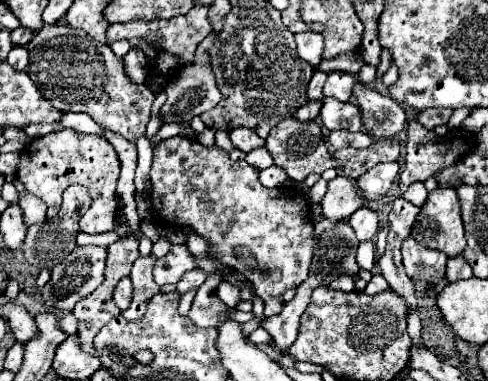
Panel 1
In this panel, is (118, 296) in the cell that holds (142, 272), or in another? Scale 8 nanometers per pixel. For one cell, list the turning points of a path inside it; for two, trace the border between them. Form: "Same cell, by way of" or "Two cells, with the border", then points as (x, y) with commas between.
Two cells, with the border (121, 311), (126, 310), (126, 308), (128, 308), (128, 306), (130, 305), (130, 302), (132, 301), (133, 286), (131, 278), (129, 276)

